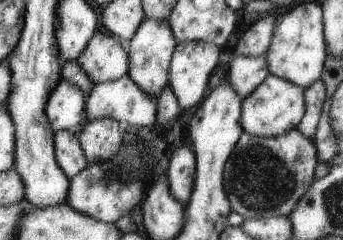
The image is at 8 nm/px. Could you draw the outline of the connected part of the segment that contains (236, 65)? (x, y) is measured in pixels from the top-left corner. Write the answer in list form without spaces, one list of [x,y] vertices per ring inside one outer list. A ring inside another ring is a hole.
[[[233,56],[228,61],[226,81],[232,86],[239,99],[248,96],[265,79],[268,73],[265,56]]]

